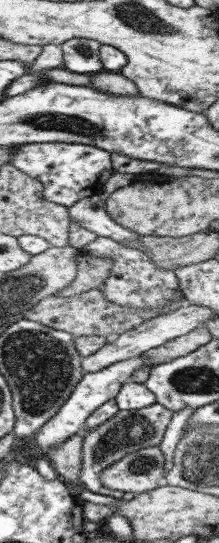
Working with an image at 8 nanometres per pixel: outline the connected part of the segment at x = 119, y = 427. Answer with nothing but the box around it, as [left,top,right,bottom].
[79,402,173,500]

